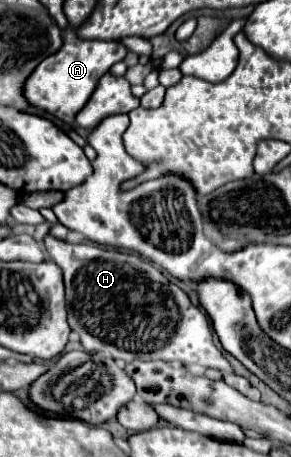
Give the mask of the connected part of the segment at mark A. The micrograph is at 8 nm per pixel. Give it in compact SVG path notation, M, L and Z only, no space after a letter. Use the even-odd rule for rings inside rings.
M75 29L63 31L63 45L57 53L49 55L31 73L25 83L25 97L33 107L49 111L65 123L73 123L75 115L89 101L101 75L105 75L117 61L125 59L127 47L121 41L87 41L79 39Z

